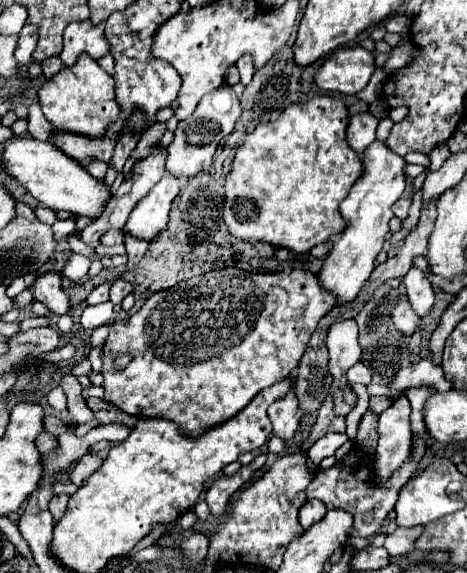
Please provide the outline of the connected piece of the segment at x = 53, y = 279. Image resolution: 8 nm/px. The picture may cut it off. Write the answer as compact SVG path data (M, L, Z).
M45 272L37 276L31 284L33 298L43 302L53 314L67 314L69 312L69 296L61 288L59 272Z

